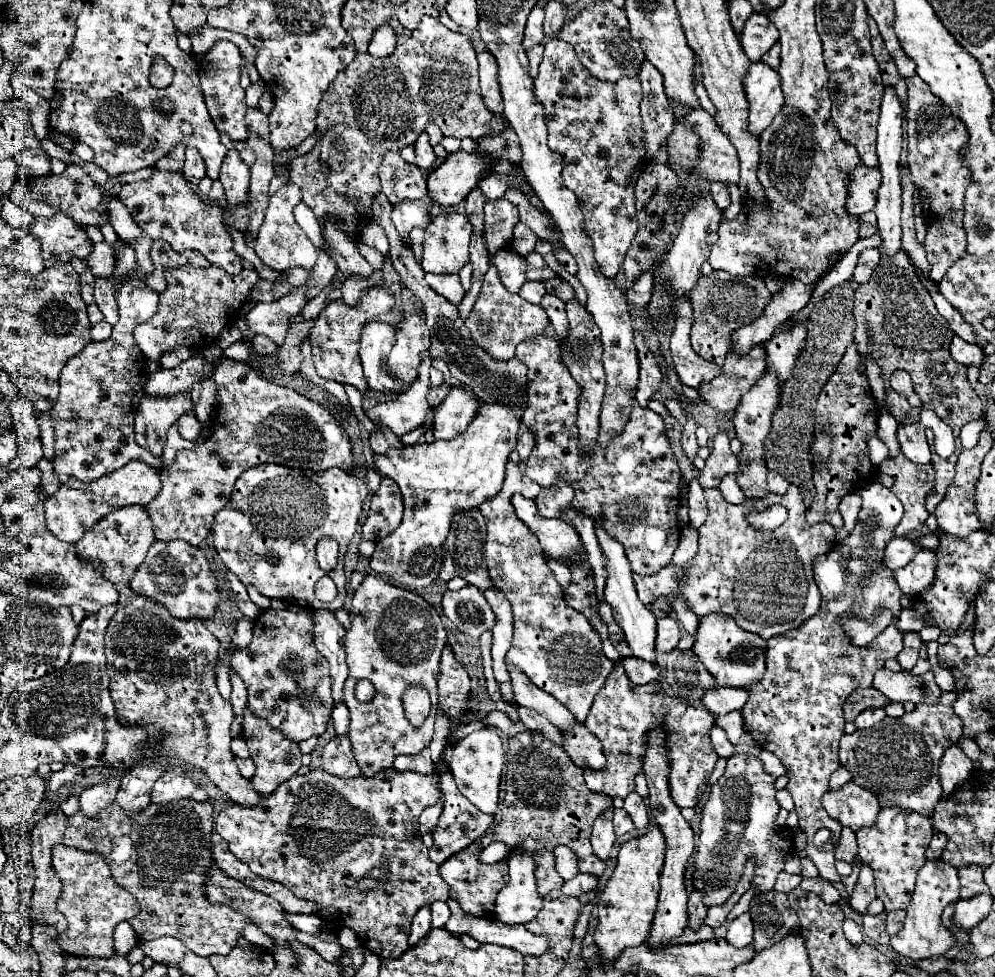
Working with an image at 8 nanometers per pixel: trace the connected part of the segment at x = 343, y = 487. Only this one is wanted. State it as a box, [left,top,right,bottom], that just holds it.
[214,463,366,611]

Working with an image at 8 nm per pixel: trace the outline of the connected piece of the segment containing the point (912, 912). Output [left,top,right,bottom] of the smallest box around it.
[890,861,958,961]

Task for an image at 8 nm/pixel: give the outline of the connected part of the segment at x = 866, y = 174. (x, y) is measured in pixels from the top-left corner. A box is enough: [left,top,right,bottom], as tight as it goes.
[848,169,880,215]

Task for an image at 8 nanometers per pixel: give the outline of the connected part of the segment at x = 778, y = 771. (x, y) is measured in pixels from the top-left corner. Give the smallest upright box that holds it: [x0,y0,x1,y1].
[758,749,786,777]

